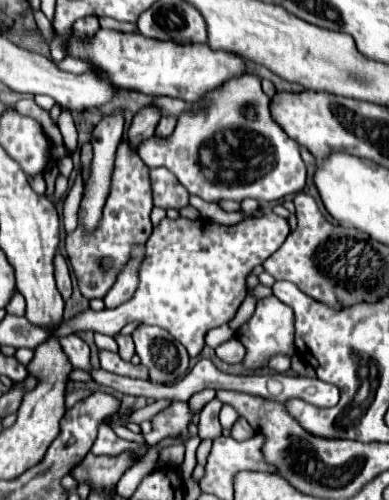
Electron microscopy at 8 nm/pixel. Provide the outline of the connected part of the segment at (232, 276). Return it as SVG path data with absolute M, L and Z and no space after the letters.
M273 212L261 218L245 218L233 226L205 218L165 218L153 228L145 244L145 260L141 260L139 286L133 298L113 310L85 310L73 320L61 322L57 334L67 336L73 330L93 330L115 336L125 324L141 322L165 328L195 358L205 346L205 334L235 318L247 296L247 276L285 242L287 234L287 220Z

